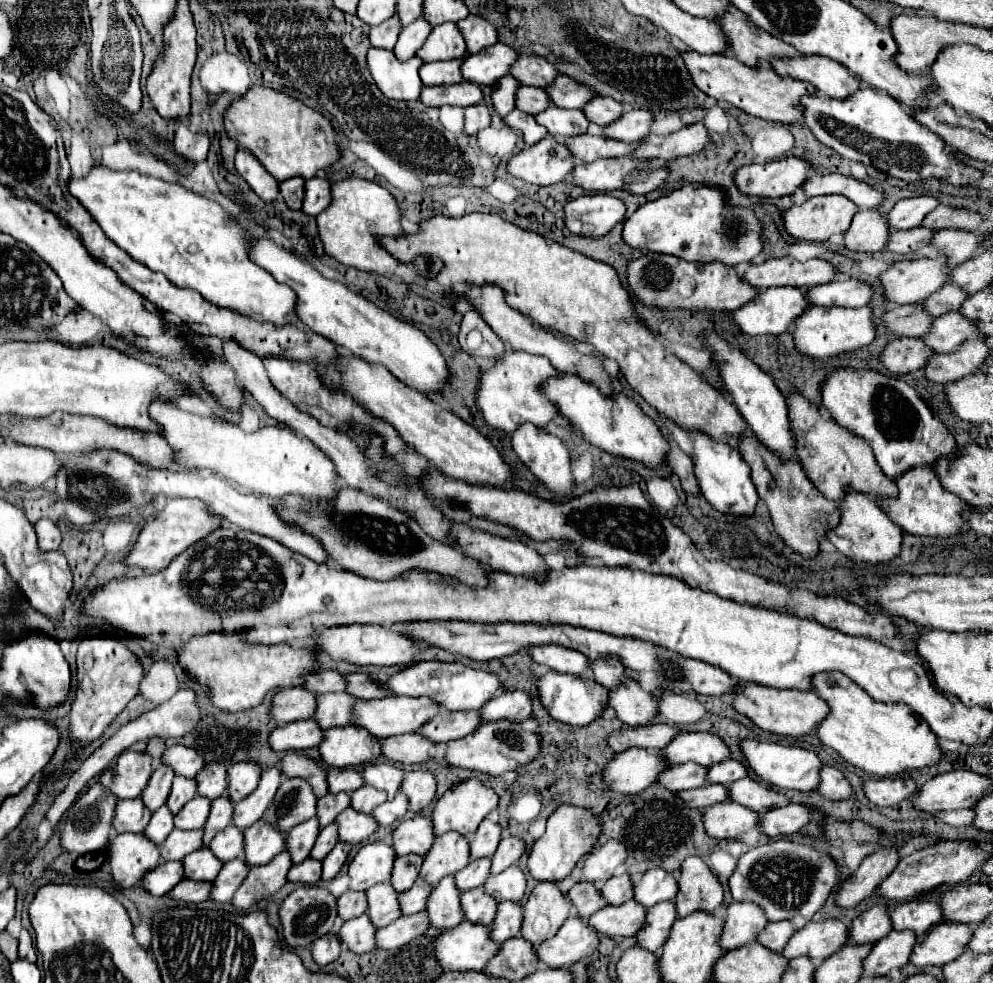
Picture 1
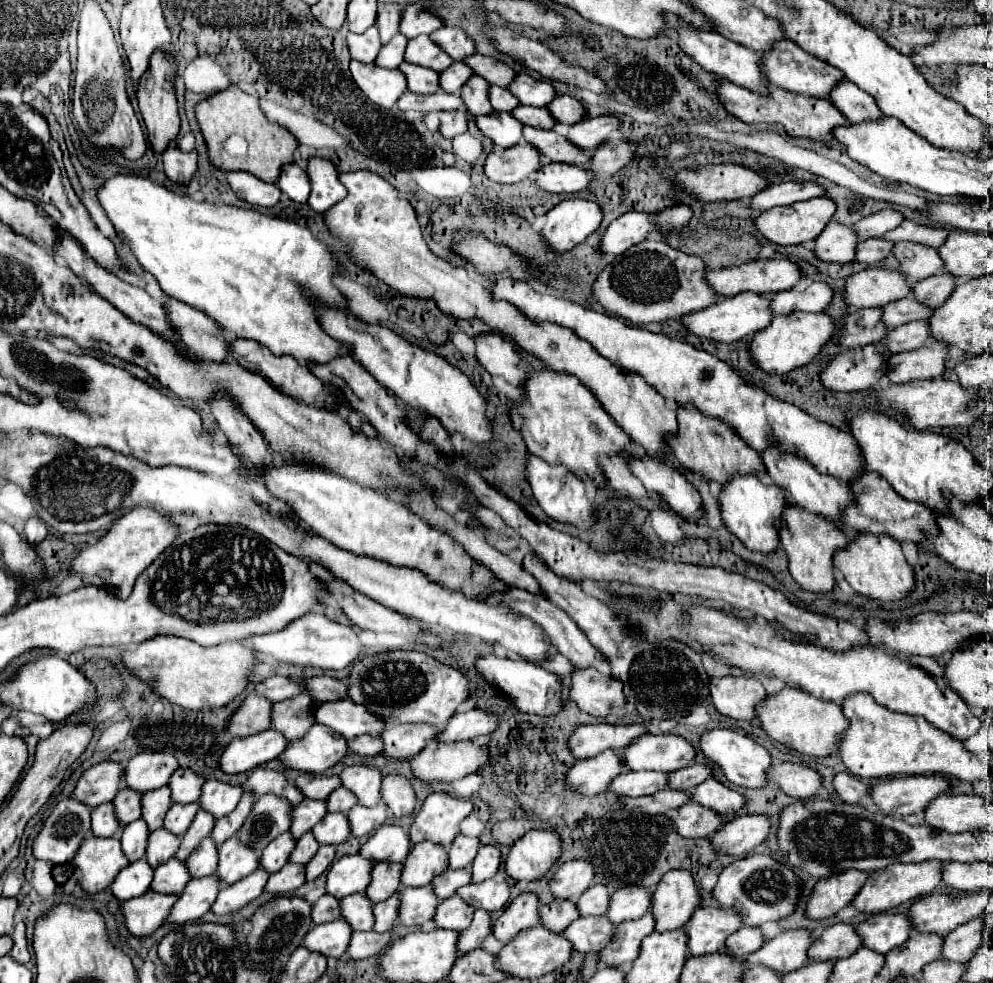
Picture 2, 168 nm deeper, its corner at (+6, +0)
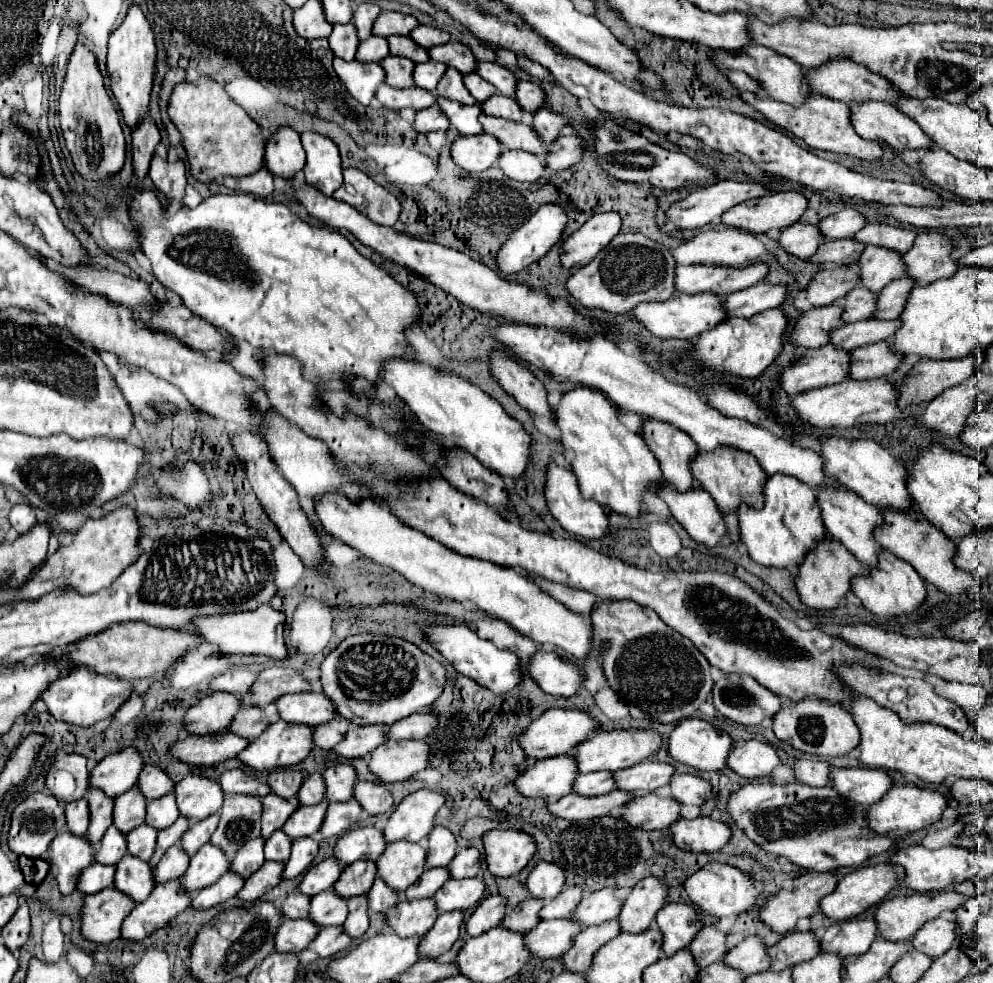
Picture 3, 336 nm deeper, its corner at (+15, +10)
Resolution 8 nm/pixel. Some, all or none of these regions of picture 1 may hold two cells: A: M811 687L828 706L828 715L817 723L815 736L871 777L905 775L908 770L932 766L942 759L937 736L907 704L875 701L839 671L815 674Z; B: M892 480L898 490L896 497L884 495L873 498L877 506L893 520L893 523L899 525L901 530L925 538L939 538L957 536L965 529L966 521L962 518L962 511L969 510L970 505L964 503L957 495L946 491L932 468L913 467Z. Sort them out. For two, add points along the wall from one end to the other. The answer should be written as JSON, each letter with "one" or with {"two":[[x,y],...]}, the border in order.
{"A":"one","B":"one"}

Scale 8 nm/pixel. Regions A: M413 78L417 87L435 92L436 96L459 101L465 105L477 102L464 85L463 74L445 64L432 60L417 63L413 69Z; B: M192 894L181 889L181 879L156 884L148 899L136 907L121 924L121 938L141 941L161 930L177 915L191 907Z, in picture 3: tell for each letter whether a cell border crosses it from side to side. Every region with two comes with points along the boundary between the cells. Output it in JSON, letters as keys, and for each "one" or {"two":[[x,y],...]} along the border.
{"A":{"two":[[449,68],[436,83],[435,92]]},"B":"one"}

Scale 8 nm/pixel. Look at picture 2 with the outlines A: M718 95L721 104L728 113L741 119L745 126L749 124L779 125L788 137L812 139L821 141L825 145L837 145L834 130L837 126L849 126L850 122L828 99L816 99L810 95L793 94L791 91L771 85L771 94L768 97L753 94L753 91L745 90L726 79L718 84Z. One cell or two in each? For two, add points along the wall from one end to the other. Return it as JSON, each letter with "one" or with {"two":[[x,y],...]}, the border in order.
{"A":"one"}

